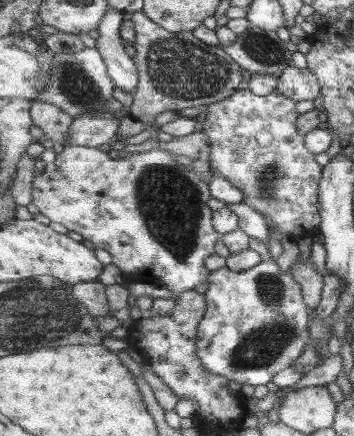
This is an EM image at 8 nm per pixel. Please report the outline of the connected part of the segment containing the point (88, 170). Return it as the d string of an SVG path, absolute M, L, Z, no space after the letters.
M70 145L65 147L61 153L57 155L55 160L47 163L43 172L33 178L32 183L32 200L38 210L51 222L58 222L69 231L79 233L83 238L89 240L96 248L103 248L112 255L112 264L117 266L120 272L125 276L129 274L129 278L133 276L133 280L149 280L149 284L167 287L177 296L181 293L195 290L197 286L208 282L209 275L212 273L207 270L205 260L215 254L216 246L221 238L220 232L214 227L214 211L209 208L209 200L211 200L212 192L209 189L208 182L201 178L193 167L183 165L177 162L168 150L161 149L157 146L150 146L150 151L141 153L130 153L128 156L119 160L113 160L107 152L102 152L99 148L89 148L88 146Z

